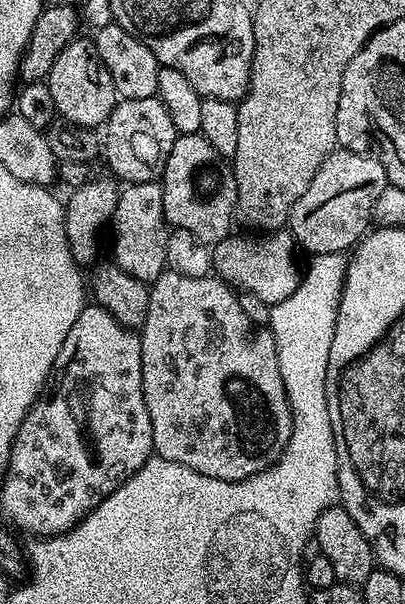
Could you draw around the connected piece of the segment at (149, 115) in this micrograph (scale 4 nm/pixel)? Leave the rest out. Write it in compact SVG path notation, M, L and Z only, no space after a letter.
M157 96L121 100L105 121L103 131L103 160L109 163L108 171L118 181L131 184L156 181L164 173L171 146L179 135L167 106Z

